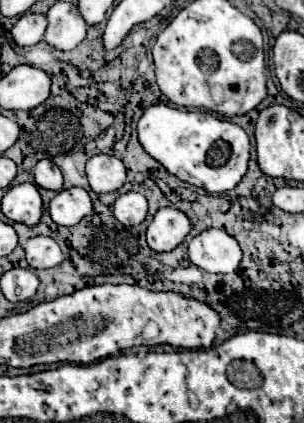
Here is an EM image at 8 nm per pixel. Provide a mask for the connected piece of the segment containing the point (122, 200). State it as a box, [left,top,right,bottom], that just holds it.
[113,192,147,226]

